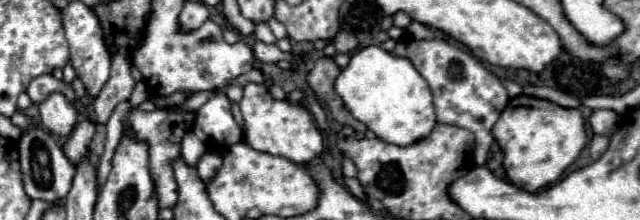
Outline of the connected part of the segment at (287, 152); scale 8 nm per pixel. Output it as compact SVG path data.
M248 84L239 106L244 118L244 142L254 150L282 156L294 164L310 164L324 152L324 138L304 106L294 106L288 100L274 100L262 84Z

